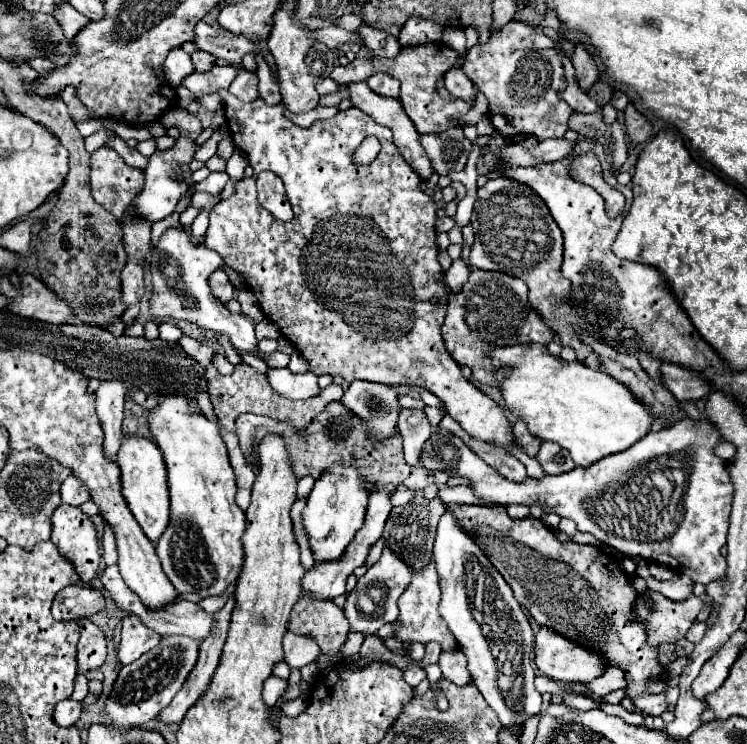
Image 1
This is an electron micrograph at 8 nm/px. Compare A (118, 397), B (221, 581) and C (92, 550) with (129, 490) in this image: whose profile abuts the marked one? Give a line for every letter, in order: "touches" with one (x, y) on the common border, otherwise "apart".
A: touches (119, 447)
B: touches (167, 490)
C: apart

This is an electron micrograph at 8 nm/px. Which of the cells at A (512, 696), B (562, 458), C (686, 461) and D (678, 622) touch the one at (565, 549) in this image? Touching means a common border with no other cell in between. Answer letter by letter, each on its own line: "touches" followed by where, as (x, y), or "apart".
A: touches (485, 556)
B: apart
C: touches (493, 505)
D: touches (642, 623)

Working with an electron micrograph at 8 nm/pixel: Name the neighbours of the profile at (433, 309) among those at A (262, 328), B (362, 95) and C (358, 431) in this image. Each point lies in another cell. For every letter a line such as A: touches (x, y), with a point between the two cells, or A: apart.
A: touches (275, 324)
B: touches (392, 140)
C: apart

